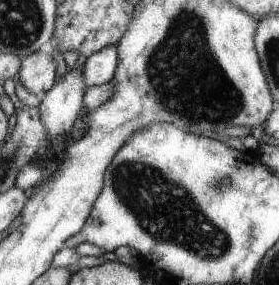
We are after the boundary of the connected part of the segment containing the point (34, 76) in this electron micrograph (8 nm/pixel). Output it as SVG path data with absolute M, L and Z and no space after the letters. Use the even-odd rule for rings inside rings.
M35 52L24 58L18 79L26 89L41 98L55 86L57 63L51 53Z

